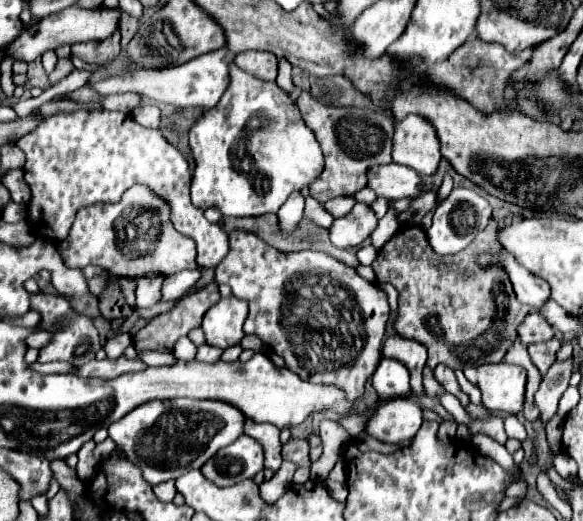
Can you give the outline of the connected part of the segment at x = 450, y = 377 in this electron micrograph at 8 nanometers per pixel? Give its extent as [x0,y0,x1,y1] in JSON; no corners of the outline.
[433,365,469,407]

